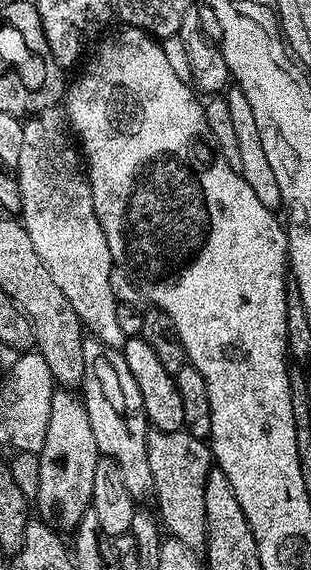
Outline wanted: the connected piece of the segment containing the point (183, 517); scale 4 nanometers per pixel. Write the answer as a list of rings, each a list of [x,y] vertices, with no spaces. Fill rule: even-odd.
[[[148,429],[147,447],[149,448],[149,472],[153,472],[153,499],[155,498],[155,506],[159,509],[157,518],[162,529],[170,537],[181,540],[181,544],[185,544],[185,548],[196,552],[206,551],[205,480],[208,470],[213,466],[210,445],[202,438],[188,434],[184,429],[177,432]]]

